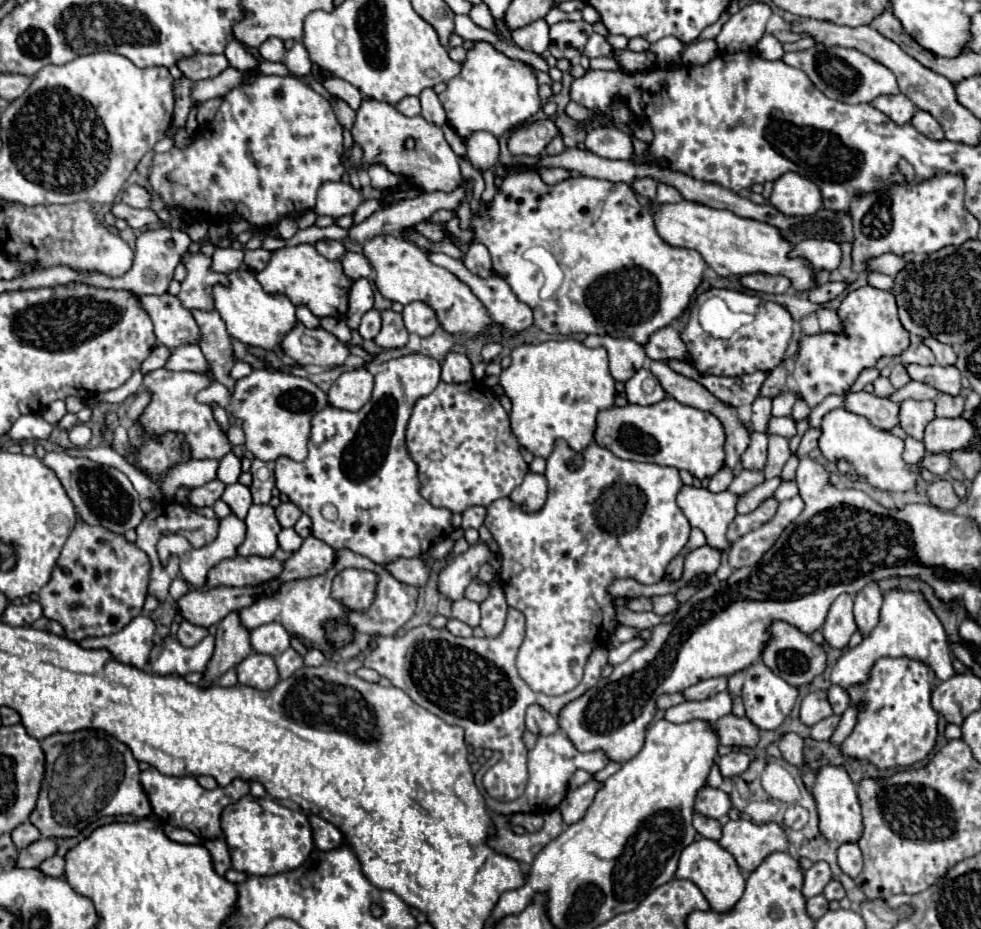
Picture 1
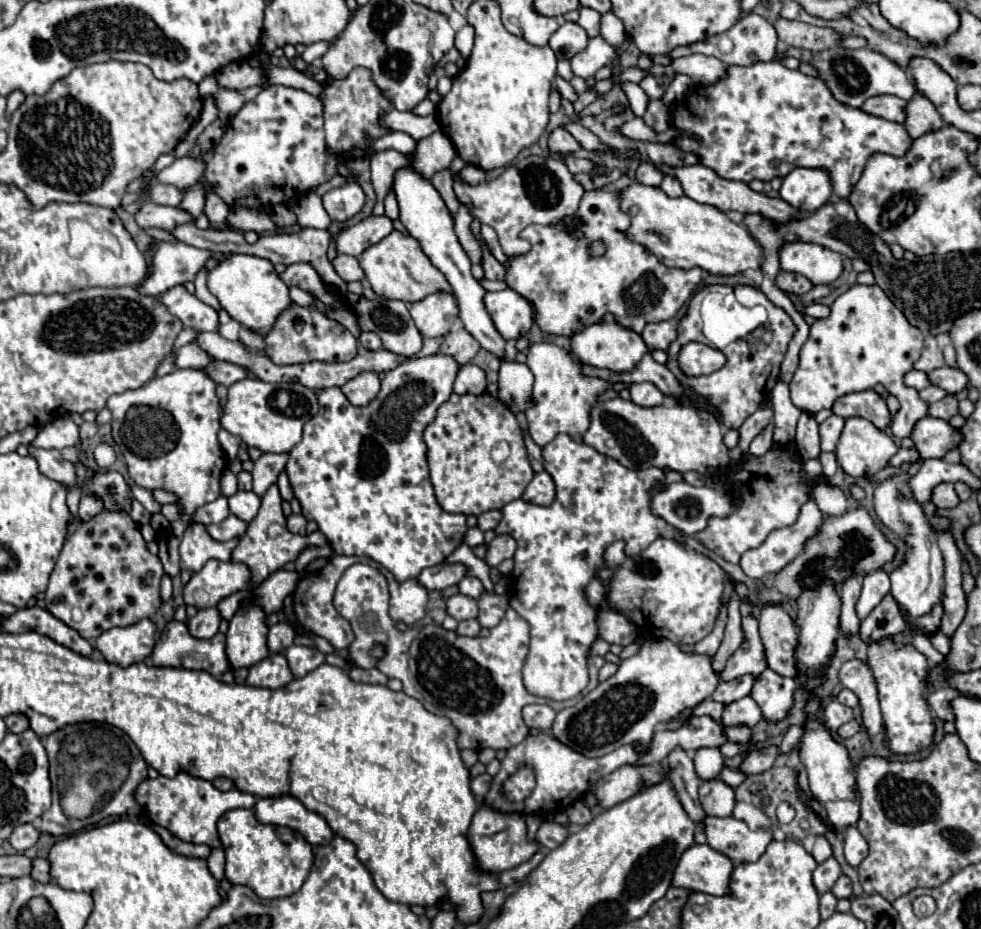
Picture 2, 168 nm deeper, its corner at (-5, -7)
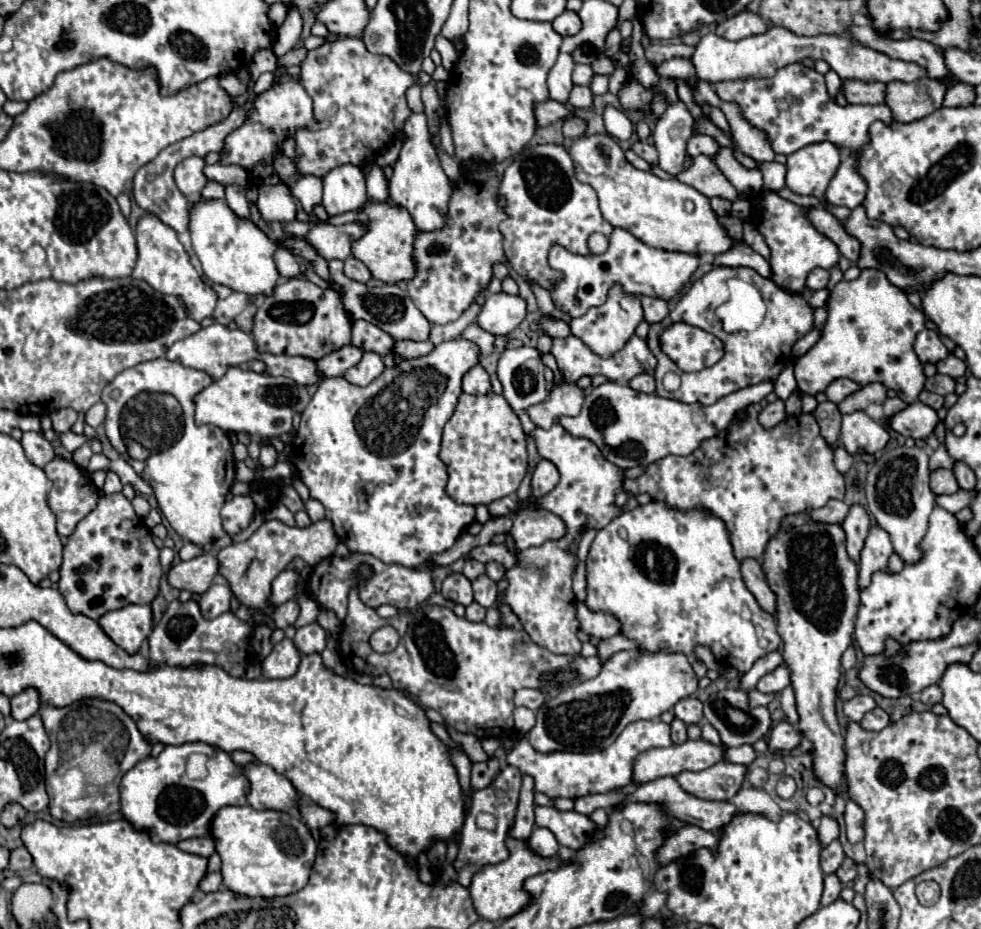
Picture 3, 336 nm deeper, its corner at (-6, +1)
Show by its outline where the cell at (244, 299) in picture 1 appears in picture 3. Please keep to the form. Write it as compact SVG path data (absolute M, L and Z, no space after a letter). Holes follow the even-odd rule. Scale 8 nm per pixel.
M198 195L190 207L190 235L192 249L200 259L204 275L212 283L228 285L234 291L256 295L270 295L280 279L274 263L276 243L266 237L262 229L250 219L238 217L224 199L204 199Z

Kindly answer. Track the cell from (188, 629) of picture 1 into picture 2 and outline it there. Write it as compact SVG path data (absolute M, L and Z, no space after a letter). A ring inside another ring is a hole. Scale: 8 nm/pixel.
M211 607L211 609L197 611L197 615L187 621L187 627L195 639L211 639L219 631L219 623L221 617L217 609Z

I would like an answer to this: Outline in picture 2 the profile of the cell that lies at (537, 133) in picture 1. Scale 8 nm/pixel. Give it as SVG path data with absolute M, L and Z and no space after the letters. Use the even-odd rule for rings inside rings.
M557 127L547 139L547 147L551 153L563 155L563 153L575 153L579 149L579 143L565 127Z

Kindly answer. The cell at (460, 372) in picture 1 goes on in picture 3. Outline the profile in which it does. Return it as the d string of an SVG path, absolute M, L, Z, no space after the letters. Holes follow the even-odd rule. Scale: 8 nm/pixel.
M474 365L466 375L464 375L464 393L470 395L486 395L492 391L490 377L484 371L482 365Z

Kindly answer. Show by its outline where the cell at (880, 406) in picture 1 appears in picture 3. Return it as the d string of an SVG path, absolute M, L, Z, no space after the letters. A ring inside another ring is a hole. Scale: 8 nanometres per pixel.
M836 379L826 387L826 397L834 403L840 403L844 397L852 395L856 389L860 389L858 383L850 381L850 379Z

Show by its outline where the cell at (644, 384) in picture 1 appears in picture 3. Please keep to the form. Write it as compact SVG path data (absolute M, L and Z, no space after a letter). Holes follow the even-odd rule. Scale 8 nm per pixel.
M640 373L640 375L636 375L634 379L630 379L628 385L630 385L634 391L642 391L642 393L654 393L654 391L656 391L654 377L648 375L648 373Z

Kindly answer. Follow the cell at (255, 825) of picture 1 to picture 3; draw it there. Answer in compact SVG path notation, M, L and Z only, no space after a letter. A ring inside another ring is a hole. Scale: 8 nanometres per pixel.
M250 805L222 807L212 821L212 837L222 859L222 885L248 897L284 897L300 891L310 877L316 841L310 829L286 811L256 811Z

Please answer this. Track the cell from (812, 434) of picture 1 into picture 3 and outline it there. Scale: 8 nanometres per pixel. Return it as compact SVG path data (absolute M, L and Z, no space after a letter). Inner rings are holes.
M868 383L864 385L860 391L856 391L856 395L850 395L848 399L844 399L844 403L840 403L840 411L842 413L854 413L858 409L866 409L872 403L884 403L886 401L886 393L888 389L882 383Z

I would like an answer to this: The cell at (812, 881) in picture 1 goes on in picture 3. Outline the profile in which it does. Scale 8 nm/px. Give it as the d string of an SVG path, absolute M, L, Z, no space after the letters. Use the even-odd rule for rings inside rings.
M836 839L836 841L832 841L828 847L824 847L822 849L822 859L820 859L820 867L822 867L822 871L828 875L828 873L834 873L838 867L840 867L840 863L844 861L844 851L842 851L842 845L840 845L840 841Z

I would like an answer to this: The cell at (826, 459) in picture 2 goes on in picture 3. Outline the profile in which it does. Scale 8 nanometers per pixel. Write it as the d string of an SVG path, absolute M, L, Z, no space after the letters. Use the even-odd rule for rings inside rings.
M838 445L836 451L834 451L834 465L836 465L836 469L840 473L846 473L852 467L852 461L854 461L854 457L848 455L848 451L842 445Z

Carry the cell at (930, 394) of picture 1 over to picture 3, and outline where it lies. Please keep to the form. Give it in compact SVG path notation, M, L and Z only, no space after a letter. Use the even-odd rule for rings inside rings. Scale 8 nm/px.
M936 373L934 377L926 379L926 389L932 391L932 393L938 393L938 395L954 393L954 379L948 377L948 375L940 375L940 373Z

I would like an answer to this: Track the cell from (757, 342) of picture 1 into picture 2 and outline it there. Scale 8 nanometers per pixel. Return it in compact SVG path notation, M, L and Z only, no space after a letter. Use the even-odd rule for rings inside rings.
M717 285L713 287L703 287L701 291L697 291L691 299L691 305L689 305L689 311L687 315L679 321L679 329L677 329L677 339L671 343L667 355L669 355L669 363L667 367L671 369L671 373L679 379L679 383L683 385L689 385L693 387L693 391L697 395L703 395L707 401L711 401L719 411L721 411L721 417L723 417L723 425L725 427L731 427L731 429L739 429L741 423L759 409L761 401L769 397L771 393L771 387L779 381L779 367L781 367L781 361L785 357L785 351L787 351L787 343L791 341L793 333L795 333L795 325L791 321L791 317L777 305L773 305L759 289L753 289L753 287L741 287L739 285L739 303L741 305L765 305L765 309L769 311L769 321L767 321L767 333L769 333L769 339L767 343L757 343L757 341L749 341L749 339L739 339L735 343L731 343L729 347L723 349L725 357L727 357L727 363L719 369L719 371L713 371L709 375L699 375L699 377L691 377L691 375L685 375L677 363L677 355L681 351L683 345L691 343L691 341L705 341L705 335L701 333L701 317L699 317L699 305L701 305L701 299L711 293L711 291L721 291L721 293L733 293L737 287L727 287L727 289L719 289Z

